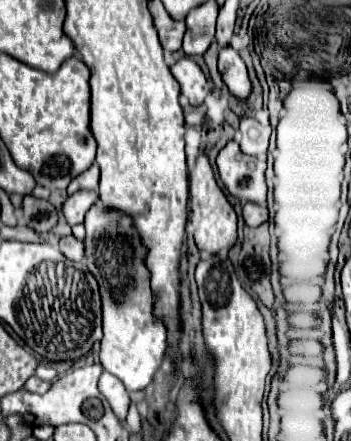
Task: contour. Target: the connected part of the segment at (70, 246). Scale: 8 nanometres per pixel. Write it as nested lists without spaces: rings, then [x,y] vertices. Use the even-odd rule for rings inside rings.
[[[65,236],[65,238],[61,238],[61,252],[67,258],[79,262],[85,256],[85,242],[83,240],[77,240],[75,236]]]

